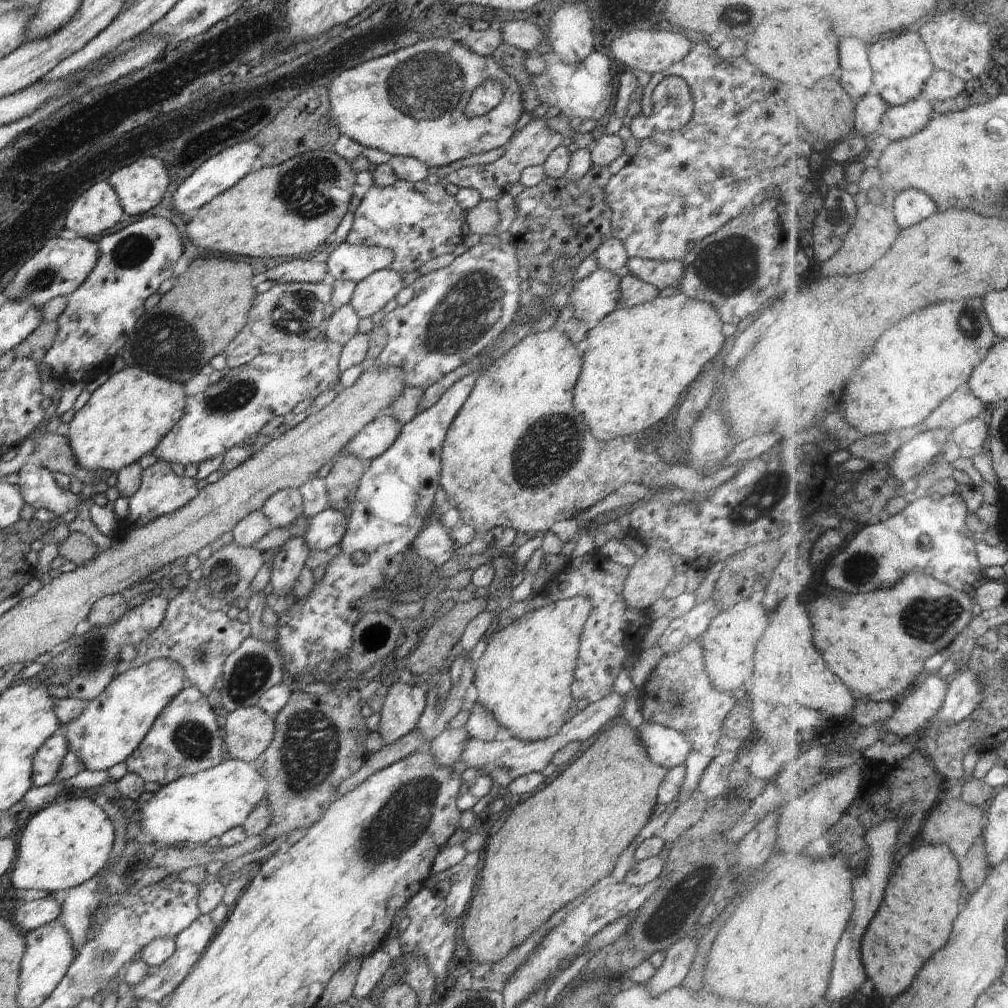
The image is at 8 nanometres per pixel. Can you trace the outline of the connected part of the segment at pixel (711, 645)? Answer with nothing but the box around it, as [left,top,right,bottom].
[699,598,770,693]

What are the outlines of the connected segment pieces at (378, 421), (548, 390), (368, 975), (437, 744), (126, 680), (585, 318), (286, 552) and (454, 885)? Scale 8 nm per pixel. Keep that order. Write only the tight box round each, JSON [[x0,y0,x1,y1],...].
[[340,414,401,463],[439,326,740,540],[353,949,393,1002],[427,727,472,766],[62,658,190,771],[568,269,620,326],[271,536,309,595],[445,852,478,921]]

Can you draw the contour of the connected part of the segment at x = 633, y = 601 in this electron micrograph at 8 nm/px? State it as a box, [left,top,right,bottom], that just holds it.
[623,550,675,610]

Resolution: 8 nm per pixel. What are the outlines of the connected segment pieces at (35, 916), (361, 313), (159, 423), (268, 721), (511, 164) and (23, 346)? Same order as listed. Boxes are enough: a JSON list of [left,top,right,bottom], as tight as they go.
[[14,894,61,934],[349,269,406,318],[67,367,186,475],[225,706,276,764],[446,118,563,202],[10,321,58,364]]

